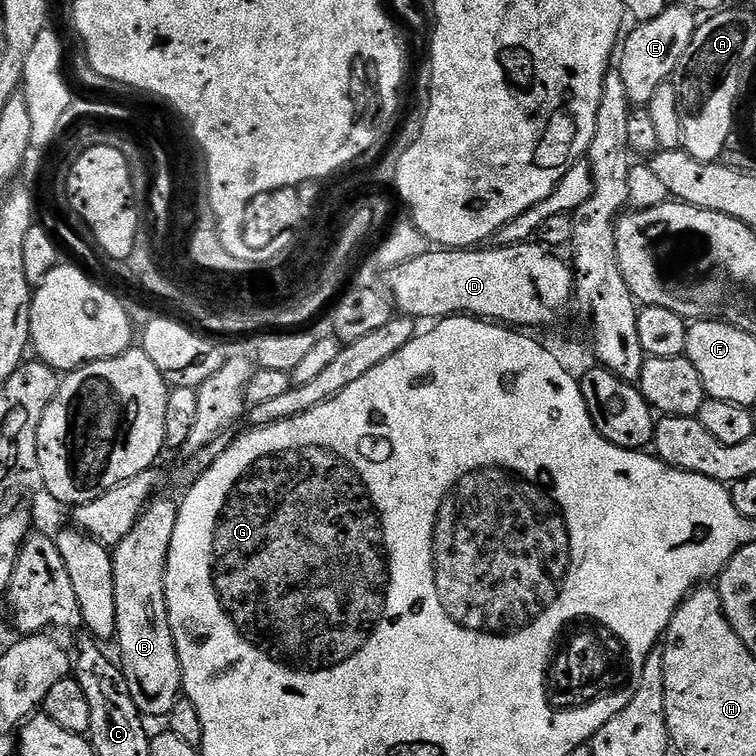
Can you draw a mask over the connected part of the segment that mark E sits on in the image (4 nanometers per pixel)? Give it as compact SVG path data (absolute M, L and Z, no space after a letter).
M669 6L665 12L658 14L658 18L645 24L636 24L633 32L623 37L622 47L618 52L618 67L622 83L626 86L626 94L632 99L633 105L647 106L650 98L654 98L654 90L658 90L658 86L666 83L675 73L697 27L697 13L688 8Z

